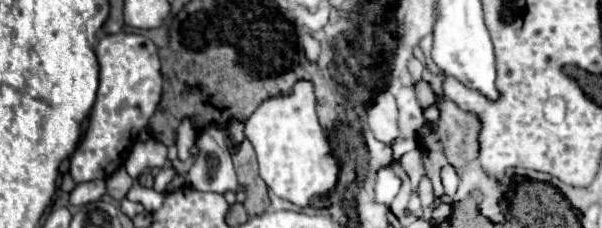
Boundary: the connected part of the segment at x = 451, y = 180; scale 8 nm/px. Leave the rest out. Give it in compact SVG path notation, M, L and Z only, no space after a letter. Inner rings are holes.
M444 165L442 167L442 185L444 185L444 191L448 197L454 197L456 195L456 187L458 187L458 175L454 171L452 165Z

